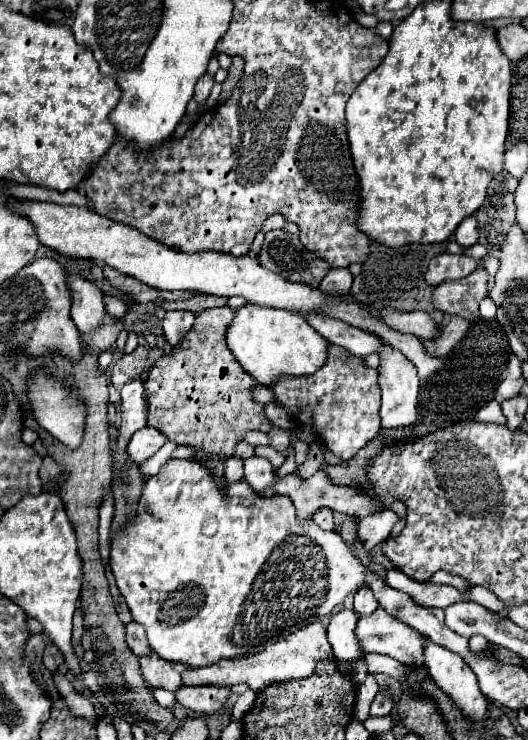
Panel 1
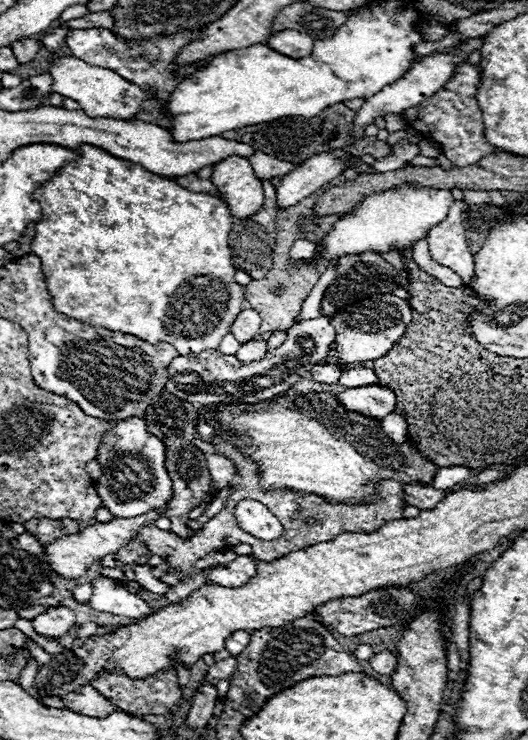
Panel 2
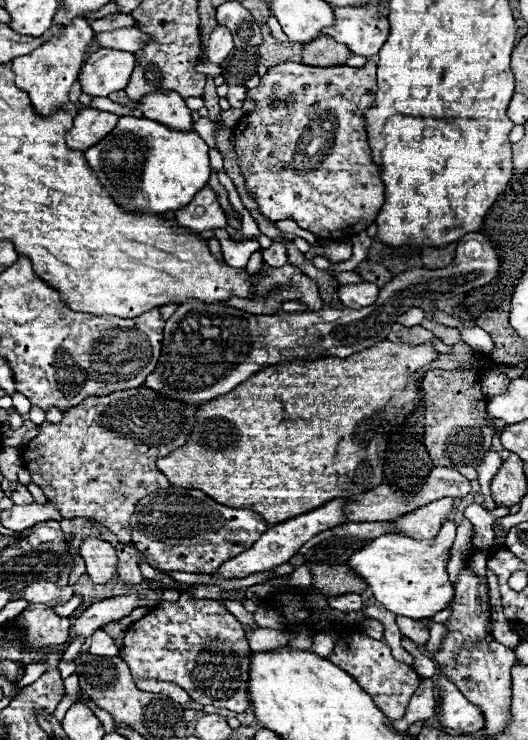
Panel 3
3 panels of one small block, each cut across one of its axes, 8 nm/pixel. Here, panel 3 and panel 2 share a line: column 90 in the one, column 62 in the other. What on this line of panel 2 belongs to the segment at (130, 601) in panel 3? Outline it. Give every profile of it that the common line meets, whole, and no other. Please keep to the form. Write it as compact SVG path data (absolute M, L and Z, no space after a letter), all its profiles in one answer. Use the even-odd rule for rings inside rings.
M58 604L58 606L46 606L46 610L32 620L32 626L38 634L64 636L74 622L76 622L74 610Z

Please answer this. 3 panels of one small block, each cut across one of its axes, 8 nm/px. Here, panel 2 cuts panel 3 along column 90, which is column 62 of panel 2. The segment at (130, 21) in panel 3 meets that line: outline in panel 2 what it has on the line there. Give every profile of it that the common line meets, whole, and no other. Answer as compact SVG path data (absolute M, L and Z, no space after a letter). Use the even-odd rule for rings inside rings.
M109 11L91 12L88 15L61 24L69 29L112 28L114 20Z

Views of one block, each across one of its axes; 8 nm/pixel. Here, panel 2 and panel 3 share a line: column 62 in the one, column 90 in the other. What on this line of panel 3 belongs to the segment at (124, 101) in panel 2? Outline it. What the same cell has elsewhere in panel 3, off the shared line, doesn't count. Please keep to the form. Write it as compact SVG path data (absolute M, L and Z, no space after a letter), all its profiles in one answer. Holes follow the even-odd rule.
M100 48L82 64L78 80L88 96L108 96L124 90L134 68L134 54Z

